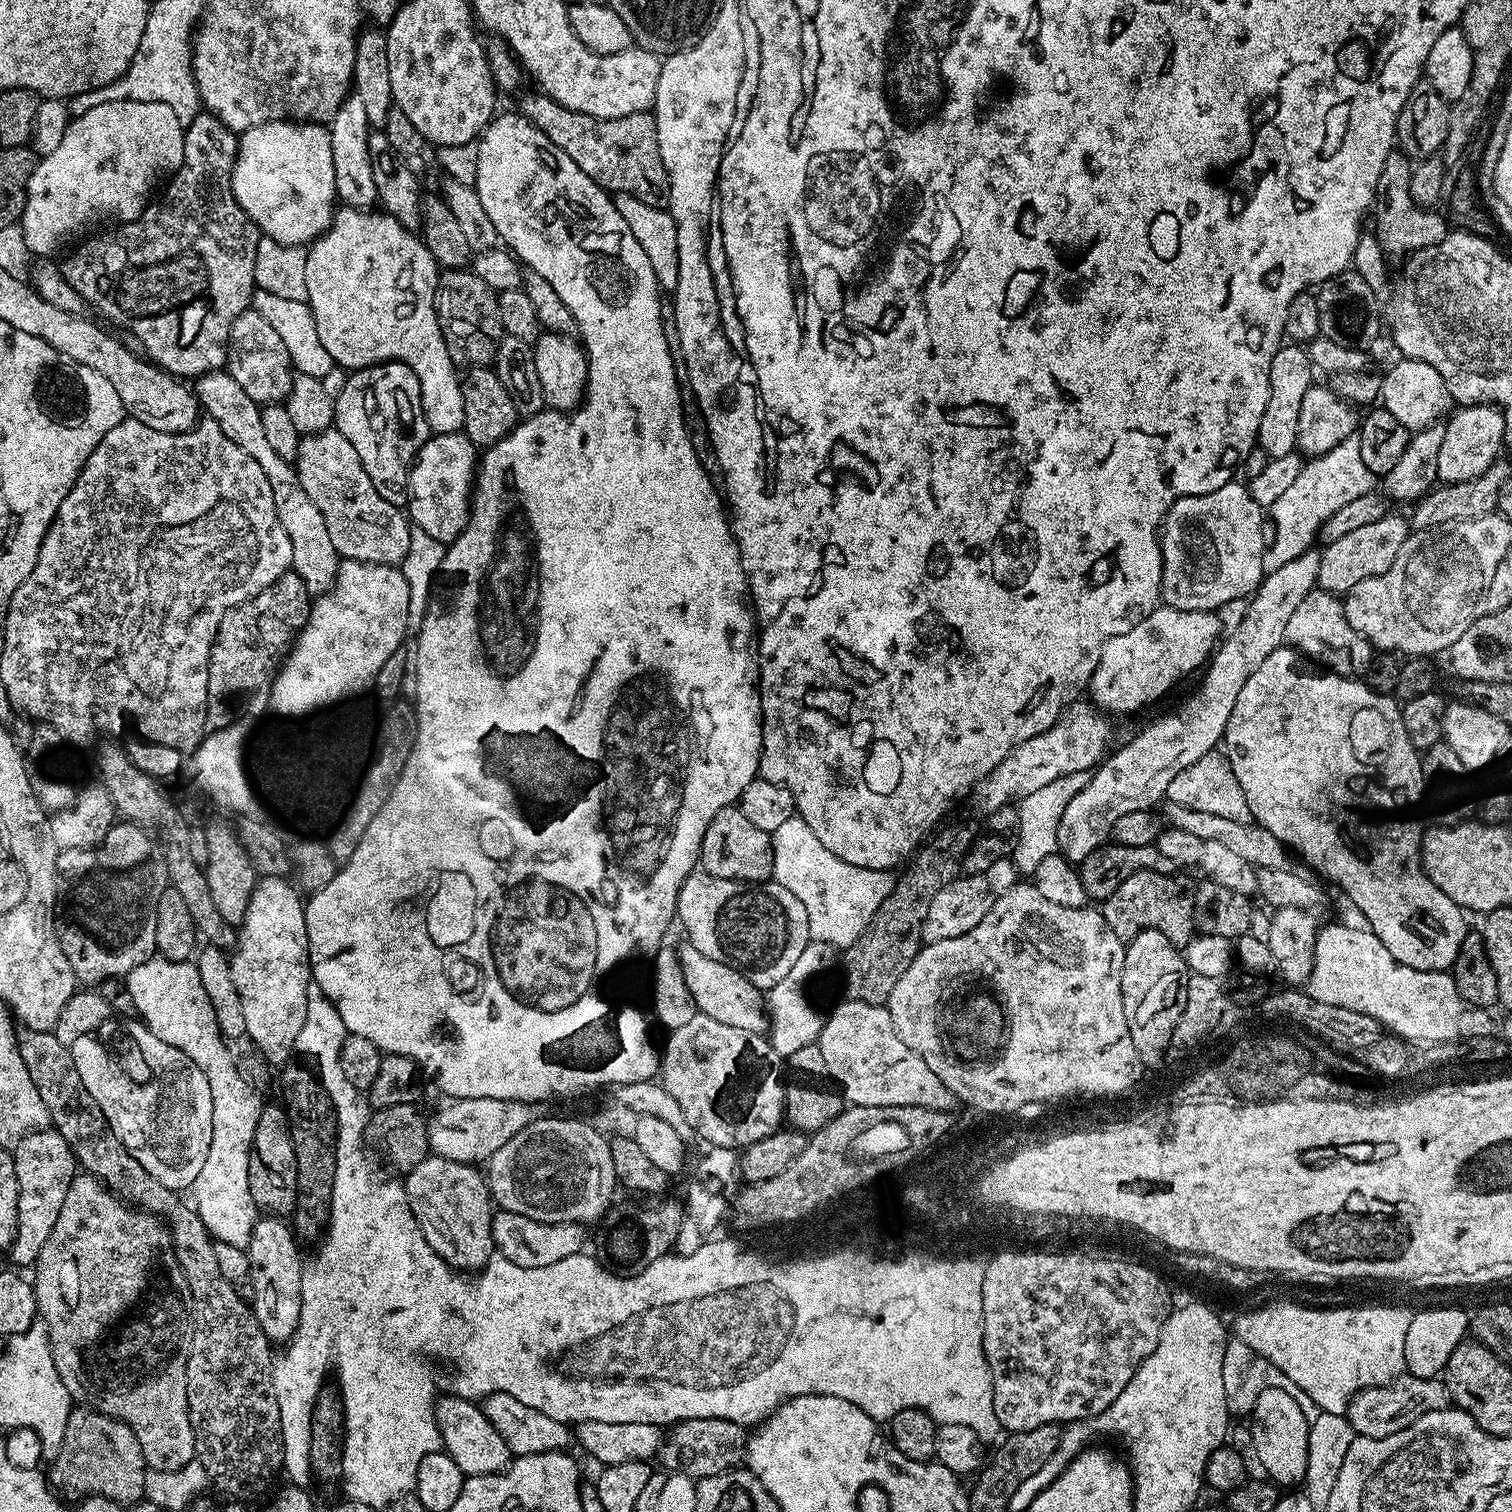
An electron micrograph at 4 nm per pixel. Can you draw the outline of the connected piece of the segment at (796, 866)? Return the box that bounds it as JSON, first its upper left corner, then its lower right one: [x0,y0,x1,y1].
[771,814,894,950]

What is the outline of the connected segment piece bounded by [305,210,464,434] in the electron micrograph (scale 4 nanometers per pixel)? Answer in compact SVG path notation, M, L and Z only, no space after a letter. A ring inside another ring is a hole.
M337 210L332 214L332 225L325 230L318 240L313 240L306 252L306 287L308 293L307 306L312 315L314 326L318 326L318 338L327 353L333 358L336 366L345 370L369 368L371 364L395 362L410 366L420 383L422 410L426 414L429 429L436 434L450 434L463 429L463 386L462 376L456 363L450 358L450 350L446 350L446 342L442 338L440 319L436 313L436 281L438 265L436 259L426 250L423 239L415 231L402 227L398 221L391 219L383 210Z

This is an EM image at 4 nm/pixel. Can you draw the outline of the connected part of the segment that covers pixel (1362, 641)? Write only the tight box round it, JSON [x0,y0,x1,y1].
[1285,587,1374,678]

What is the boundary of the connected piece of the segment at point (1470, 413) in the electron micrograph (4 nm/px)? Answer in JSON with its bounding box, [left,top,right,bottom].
[1437,404,1504,484]

